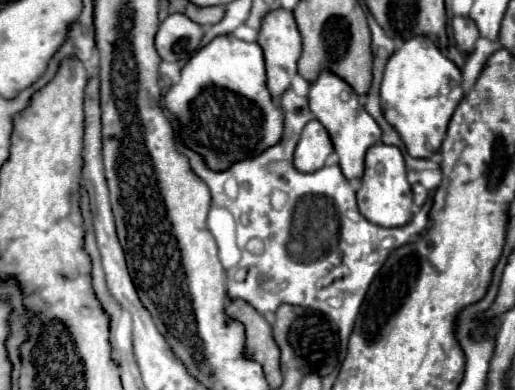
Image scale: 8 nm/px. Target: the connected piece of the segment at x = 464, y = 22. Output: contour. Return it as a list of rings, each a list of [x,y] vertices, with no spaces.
[[[454,16],[452,18],[452,30],[454,30],[454,38],[456,38],[456,44],[472,54],[474,52],[474,46],[476,46],[476,40],[480,36],[478,28],[476,28],[476,22],[472,18],[464,18],[464,16]]]

